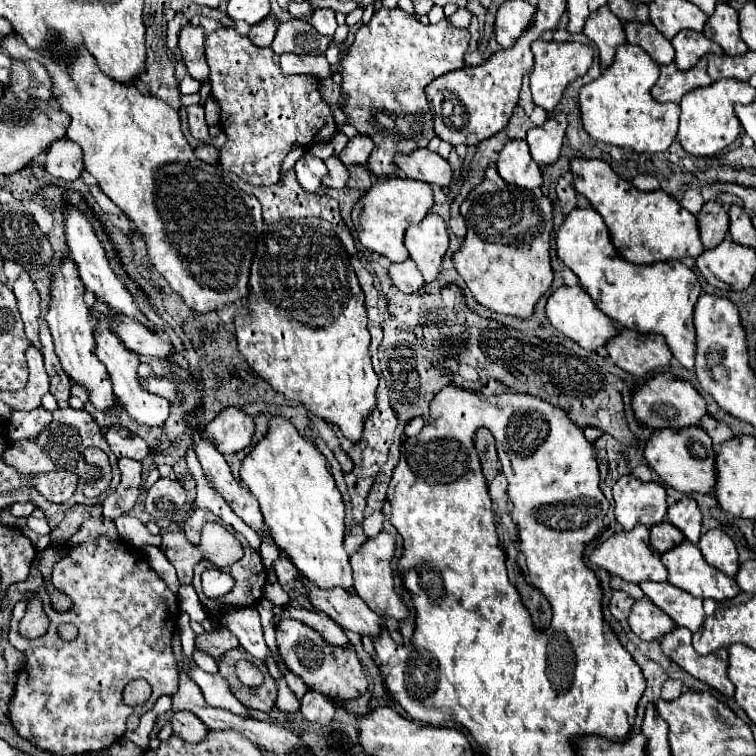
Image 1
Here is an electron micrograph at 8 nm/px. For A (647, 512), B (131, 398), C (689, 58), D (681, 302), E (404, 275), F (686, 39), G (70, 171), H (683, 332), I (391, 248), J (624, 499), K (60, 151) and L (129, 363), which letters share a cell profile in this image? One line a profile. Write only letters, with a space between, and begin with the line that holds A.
A J
B L
C F
D H
E
G K
I

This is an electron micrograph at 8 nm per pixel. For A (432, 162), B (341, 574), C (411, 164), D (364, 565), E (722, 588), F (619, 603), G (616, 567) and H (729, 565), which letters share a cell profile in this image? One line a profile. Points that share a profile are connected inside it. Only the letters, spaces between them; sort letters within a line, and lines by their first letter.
A C
B
D
E
F
G
H

